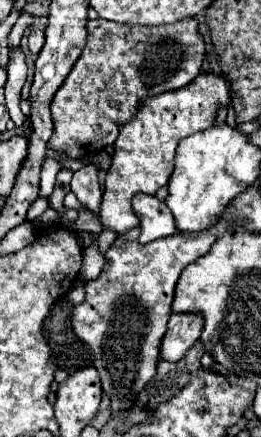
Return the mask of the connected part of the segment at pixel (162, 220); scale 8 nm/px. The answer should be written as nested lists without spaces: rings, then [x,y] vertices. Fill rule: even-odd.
[[[135,194],[131,200],[131,206],[135,216],[139,216],[141,244],[171,236],[175,232],[175,220],[163,200],[157,200],[155,196],[149,196],[149,194]]]

